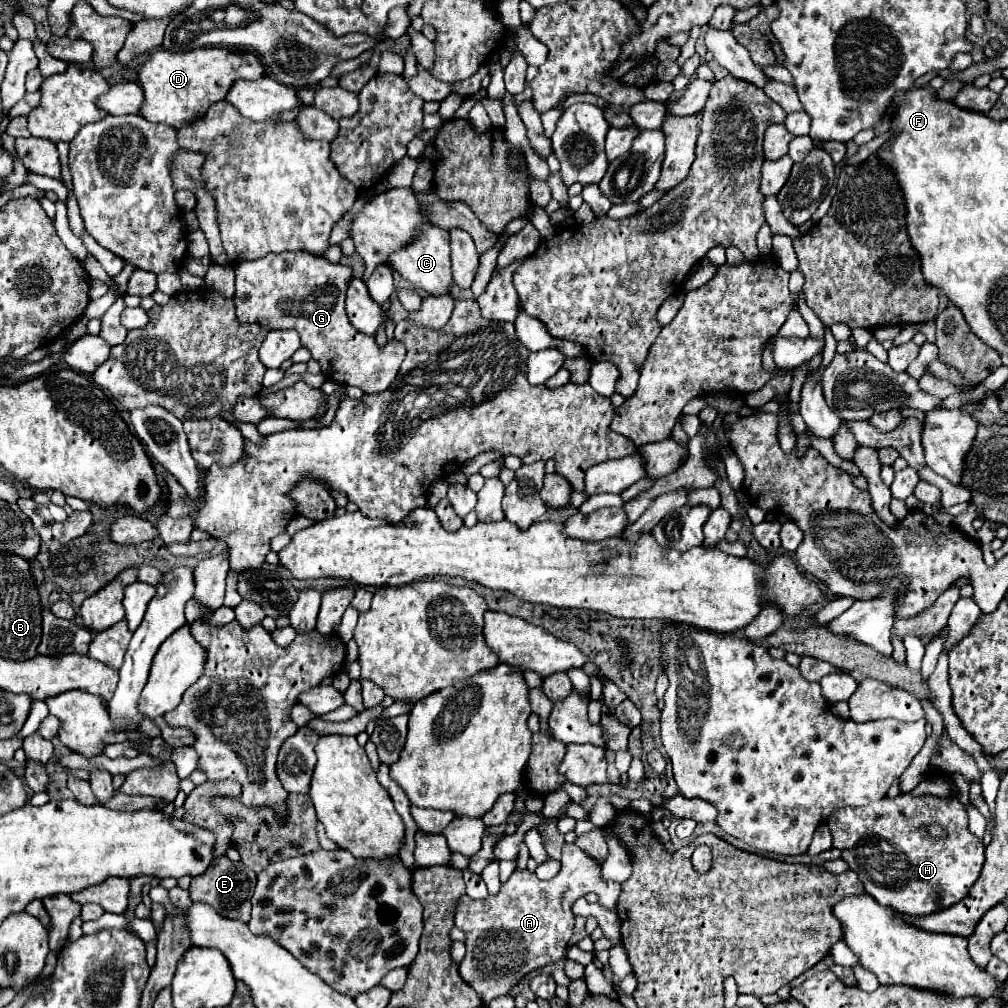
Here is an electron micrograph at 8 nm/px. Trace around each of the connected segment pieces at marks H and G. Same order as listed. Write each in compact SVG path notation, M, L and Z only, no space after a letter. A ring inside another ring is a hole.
M911 792L895 798L883 796L869 806L839 808L837 812L831 812L827 826L833 834L833 846L841 850L841 858L849 864L849 870L857 872L867 894L871 894L879 904L891 906L907 916L929 916L961 902L979 878L985 862L985 844L969 830L969 808L961 804L957 796L913 796ZM929 824L939 824L947 832L945 838L929 836Z
M281 252L253 262L241 262L233 268L237 276L233 302L241 324L259 324L265 330L297 330L301 344L321 364L323 374L337 384L357 386L367 394L377 394L395 380L405 346L399 340L391 340L381 350L373 336L365 336L353 328L345 312L345 294L353 278L349 266L331 264L323 256L307 252Z

